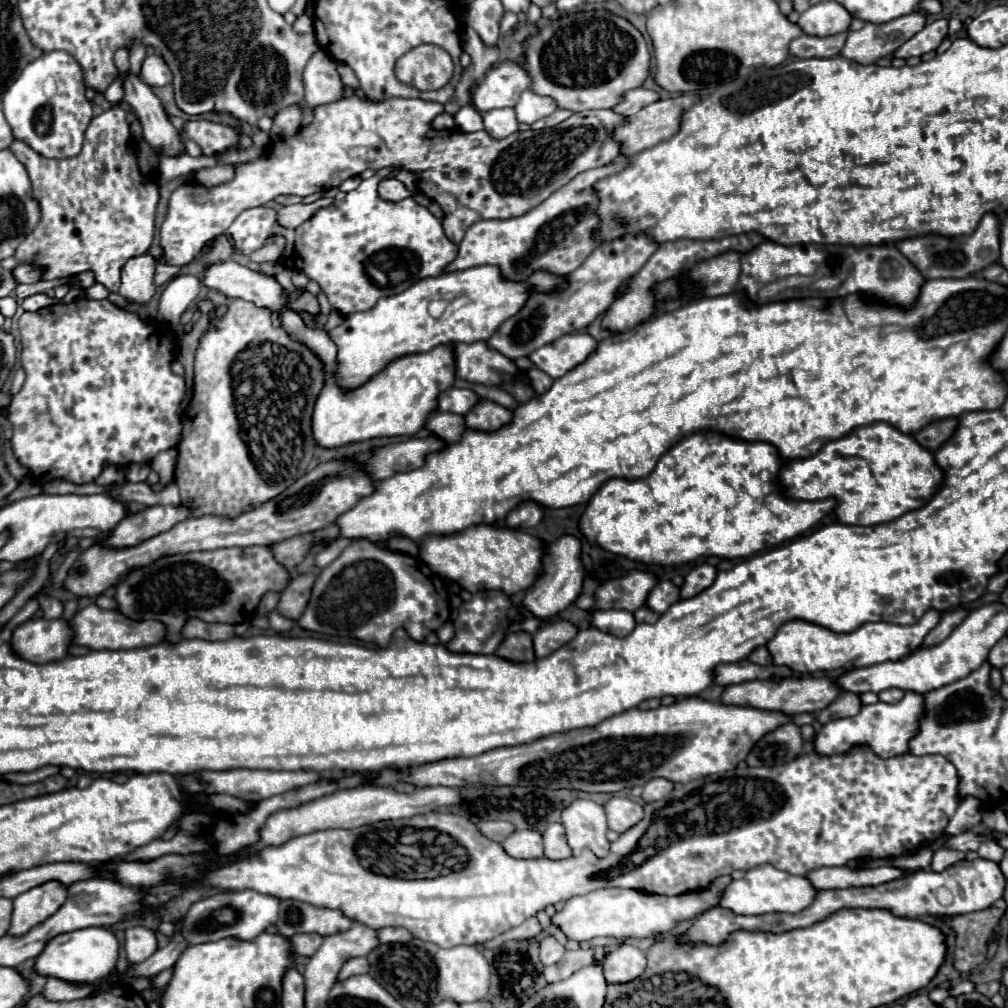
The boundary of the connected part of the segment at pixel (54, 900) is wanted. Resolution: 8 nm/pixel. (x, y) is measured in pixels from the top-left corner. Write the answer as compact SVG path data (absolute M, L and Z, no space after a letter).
M43 882L41 886L35 886L19 898L13 900L13 918L11 918L11 936L23 936L39 922L47 920L51 914L55 914L67 898L67 886L61 882Z

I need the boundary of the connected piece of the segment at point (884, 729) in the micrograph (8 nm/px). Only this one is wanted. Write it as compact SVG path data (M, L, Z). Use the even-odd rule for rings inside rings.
M907 690L901 702L895 702L895 704L877 702L871 706L863 706L855 718L827 722L815 738L815 750L823 756L831 756L831 754L849 752L853 746L865 744L881 758L899 756L909 750L909 740L919 734L919 722L923 718L923 714L925 714L923 694Z

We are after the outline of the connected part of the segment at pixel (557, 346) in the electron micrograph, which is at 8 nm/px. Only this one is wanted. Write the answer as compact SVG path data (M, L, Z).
M567 334L555 342L541 346L529 358L537 364L539 370L547 372L551 378L561 378L575 366L587 360L597 348L597 340L589 334Z

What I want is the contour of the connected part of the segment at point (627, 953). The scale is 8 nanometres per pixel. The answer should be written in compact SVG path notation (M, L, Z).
M623 944L605 958L603 968L609 984L627 984L645 972L645 954L631 944Z

